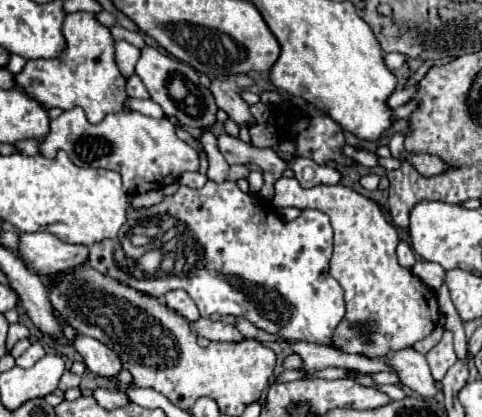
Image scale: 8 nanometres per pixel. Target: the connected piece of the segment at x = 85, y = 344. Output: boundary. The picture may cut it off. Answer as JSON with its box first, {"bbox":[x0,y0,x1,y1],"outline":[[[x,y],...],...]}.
{"bbox":[74,335,122,381],"outline":[[[78,335],[74,341],[74,349],[84,357],[86,367],[92,373],[96,373],[104,379],[116,381],[118,373],[122,371],[122,363],[120,363],[120,357],[110,347],[106,347],[104,343],[100,343],[92,337]]]}

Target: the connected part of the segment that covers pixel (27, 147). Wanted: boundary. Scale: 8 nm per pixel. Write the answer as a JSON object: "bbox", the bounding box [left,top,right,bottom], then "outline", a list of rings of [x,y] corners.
{"bbox":[16,139,40,155],"outline":[[[28,139],[28,141],[22,141],[22,143],[16,143],[16,147],[24,153],[24,155],[38,155],[40,153],[40,143],[38,139]]]}

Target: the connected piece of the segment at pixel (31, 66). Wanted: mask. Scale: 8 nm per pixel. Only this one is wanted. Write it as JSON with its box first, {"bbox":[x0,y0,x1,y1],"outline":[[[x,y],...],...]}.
{"bbox":[14,13,126,123],"outline":[[[70,13],[62,27],[66,49],[64,55],[56,59],[30,59],[24,69],[14,75],[16,87],[20,87],[28,97],[36,99],[42,107],[52,109],[74,109],[82,107],[90,123],[98,123],[108,113],[118,113],[124,109],[126,101],[126,79],[118,71],[114,61],[114,39],[108,27],[100,25],[92,13]]]}

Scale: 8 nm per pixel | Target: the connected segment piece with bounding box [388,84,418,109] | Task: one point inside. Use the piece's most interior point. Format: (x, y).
(400, 97)

